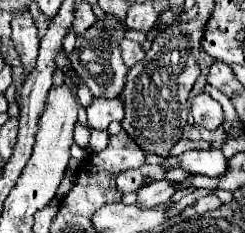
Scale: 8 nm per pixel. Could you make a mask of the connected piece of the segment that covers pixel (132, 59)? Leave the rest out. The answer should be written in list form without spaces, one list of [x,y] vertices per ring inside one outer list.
[[[124,39],[120,43],[120,49],[122,49],[122,57],[124,57],[124,63],[128,67],[132,67],[134,63],[138,63],[142,57],[144,57],[144,49],[140,43],[136,41],[130,41],[130,39]]]

